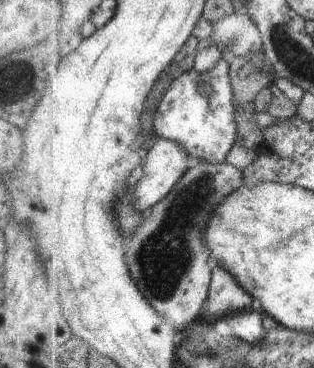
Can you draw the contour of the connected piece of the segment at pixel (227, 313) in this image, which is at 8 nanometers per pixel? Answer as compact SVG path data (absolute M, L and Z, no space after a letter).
M216 265L209 295L209 301L200 321L215 323L224 318L252 312L253 295L232 273L229 273L229 270L225 269L225 266Z

